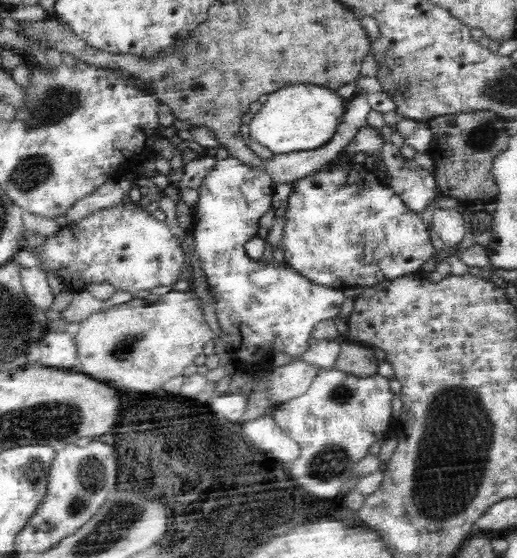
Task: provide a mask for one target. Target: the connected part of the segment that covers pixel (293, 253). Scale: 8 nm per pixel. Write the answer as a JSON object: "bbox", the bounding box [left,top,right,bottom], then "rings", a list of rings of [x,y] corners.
{"bbox":[280,156,434,293],"rings":[[[337,156],[321,172],[295,182],[287,198],[284,218],[280,244],[286,265],[317,285],[336,287],[349,293],[379,281],[419,274],[434,249],[421,214],[411,212],[399,195],[368,169],[360,169],[352,157],[347,160]]]}

